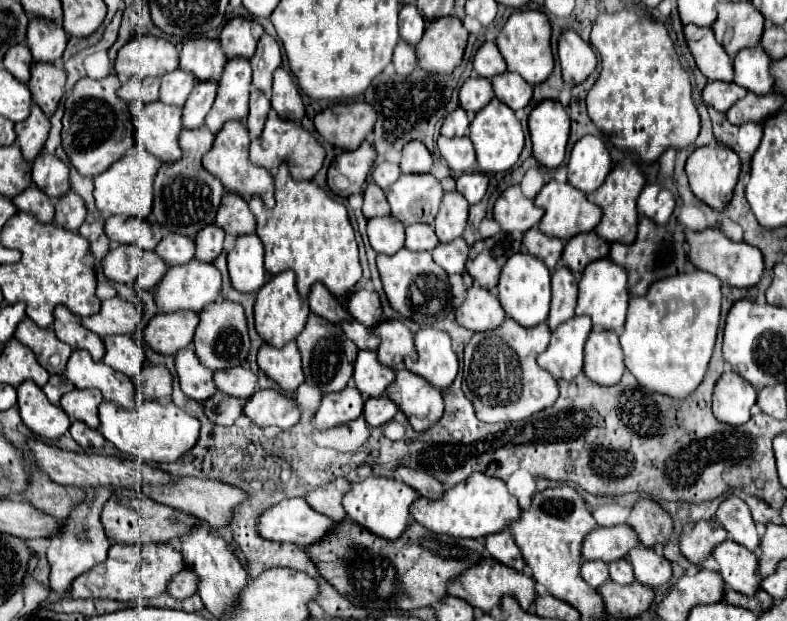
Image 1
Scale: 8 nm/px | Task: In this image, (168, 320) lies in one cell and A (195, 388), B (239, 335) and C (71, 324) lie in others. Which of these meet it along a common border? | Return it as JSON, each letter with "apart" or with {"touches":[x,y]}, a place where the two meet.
{"A":{"touches":[183,347]},"B":{"touches":[195,328]},"C":"apart"}

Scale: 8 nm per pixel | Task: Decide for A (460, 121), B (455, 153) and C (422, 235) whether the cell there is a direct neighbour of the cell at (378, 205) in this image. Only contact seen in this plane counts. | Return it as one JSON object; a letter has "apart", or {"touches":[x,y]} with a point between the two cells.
{"A":"apart","B":"apart","C":"apart"}

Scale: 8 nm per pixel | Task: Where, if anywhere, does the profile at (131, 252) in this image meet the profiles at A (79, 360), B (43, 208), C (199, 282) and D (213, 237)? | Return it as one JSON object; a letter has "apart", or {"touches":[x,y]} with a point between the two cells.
{"A":"apart","B":"apart","C":{"touches":[159,280]},"D":"apart"}

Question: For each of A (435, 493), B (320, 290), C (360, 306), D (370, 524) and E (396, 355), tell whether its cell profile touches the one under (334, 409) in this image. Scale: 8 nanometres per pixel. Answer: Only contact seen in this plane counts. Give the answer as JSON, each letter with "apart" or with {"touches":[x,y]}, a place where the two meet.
{"A":"apart","B":"apart","C":"apart","D":"apart","E":"apart"}

